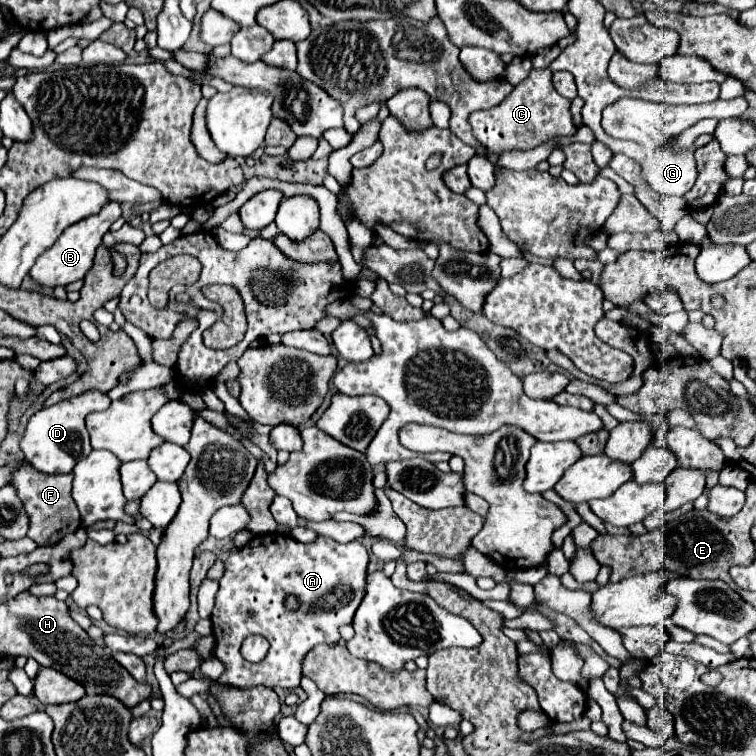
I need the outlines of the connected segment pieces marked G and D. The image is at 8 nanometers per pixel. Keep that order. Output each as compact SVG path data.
M703 119L697 125L693 125L691 129L687 129L681 137L677 137L677 141L673 141L673 147L679 147L681 153L673 153L673 147L665 147L665 149L655 149L653 151L653 159L647 161L645 165L645 179L649 183L649 187L661 195L677 195L683 197L695 183L697 177L697 169L695 169L695 159L693 159L693 141L701 135L701 133L715 133L719 119Z
M89 389L81 395L65 399L53 407L45 407L37 411L25 429L25 437L21 441L21 449L25 459L43 473L69 473L77 461L87 457L93 449L89 445L89 433L85 429L85 417L93 411L105 411L111 405L107 393L97 389Z

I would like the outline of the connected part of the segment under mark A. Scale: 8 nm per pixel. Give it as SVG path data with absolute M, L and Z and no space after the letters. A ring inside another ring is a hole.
M281 533L251 537L251 541L243 549L231 553L225 559L225 575L219 581L219 593L211 613L213 637L215 637L213 655L225 665L225 671L217 679L217 683L237 689L265 685L271 689L281 687L287 691L295 691L301 681L301 661L305 653L309 653L309 649L313 649L319 643L337 643L341 639L339 627L353 621L353 615L365 595L367 563L369 563L369 553L359 541L341 545L331 537L319 535L311 543L299 543L293 537ZM289 595L299 599L301 603L299 609L295 611L285 609L285 599ZM249 635L263 635L269 641L269 653L259 663L249 663L247 659L241 657L239 651L241 643Z

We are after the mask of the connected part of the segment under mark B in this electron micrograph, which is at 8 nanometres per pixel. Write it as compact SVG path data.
M109 201L101 207L99 213L95 215L89 215L85 217L83 221L77 221L77 225L71 225L69 229L65 229L65 233L61 233L61 237L45 251L41 253L41 257L37 257L35 265L31 267L29 275L41 283L41 285L49 285L49 287L55 287L55 285L67 285L71 281L77 281L77 279L83 279L85 273L91 269L93 265L93 257L95 257L95 251L97 247L101 245L101 239L103 235L109 231L109 227L121 217L121 203L117 201Z

